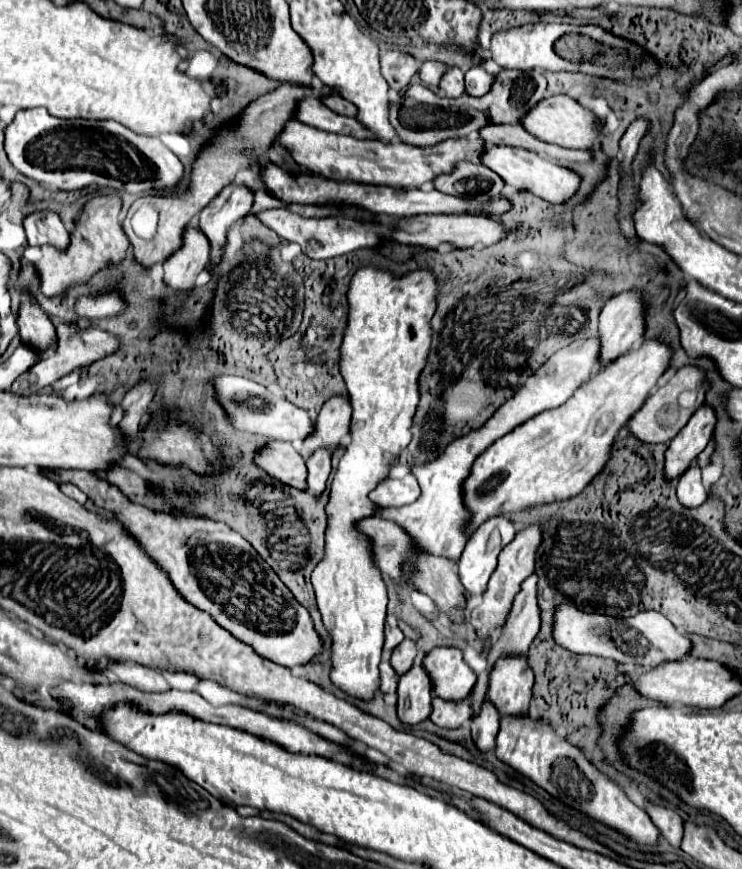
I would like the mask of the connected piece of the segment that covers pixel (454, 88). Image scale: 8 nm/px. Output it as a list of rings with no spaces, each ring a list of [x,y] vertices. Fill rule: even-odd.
[[[451,68],[451,70],[447,70],[447,74],[443,76],[443,80],[441,80],[439,86],[445,90],[447,98],[459,98],[459,96],[463,96],[463,94],[465,94],[463,72],[461,72],[459,68]]]

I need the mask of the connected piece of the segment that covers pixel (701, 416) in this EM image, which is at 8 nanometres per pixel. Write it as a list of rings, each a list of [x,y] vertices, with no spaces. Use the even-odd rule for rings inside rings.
[[[703,404],[687,422],[687,426],[671,440],[665,452],[665,478],[679,478],[697,454],[709,444],[715,430],[715,408]]]

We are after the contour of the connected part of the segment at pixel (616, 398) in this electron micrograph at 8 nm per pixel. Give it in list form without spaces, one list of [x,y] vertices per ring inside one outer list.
[[[647,338],[639,348],[607,362],[579,386],[563,406],[545,410],[493,442],[489,450],[473,462],[463,482],[463,502],[467,510],[475,514],[475,522],[467,526],[467,536],[497,514],[509,516],[539,504],[563,502],[583,492],[587,482],[607,464],[619,430],[623,430],[629,418],[643,406],[649,392],[653,392],[659,378],[671,366],[671,360],[671,344]]]

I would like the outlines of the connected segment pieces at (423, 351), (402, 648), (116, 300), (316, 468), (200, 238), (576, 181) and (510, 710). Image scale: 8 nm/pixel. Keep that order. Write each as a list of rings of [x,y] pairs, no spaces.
[[[369,266],[353,276],[347,296],[349,296],[349,324],[341,346],[341,374],[345,378],[353,406],[353,428],[351,428],[351,442],[347,444],[347,450],[341,456],[341,462],[337,466],[331,484],[331,500],[327,504],[329,530],[325,536],[325,558],[313,570],[311,582],[317,594],[317,606],[323,618],[323,626],[331,636],[331,648],[329,648],[331,682],[345,694],[359,698],[363,702],[371,702],[379,690],[379,662],[383,648],[387,588],[381,580],[381,572],[375,568],[371,560],[371,544],[361,532],[357,532],[355,522],[365,516],[373,516],[375,512],[375,504],[367,500],[367,494],[389,474],[389,462],[385,460],[383,454],[391,452],[393,456],[397,456],[411,440],[409,432],[411,418],[419,402],[417,378],[429,354],[429,344],[431,344],[429,320],[435,314],[437,284],[435,276],[425,270],[411,272],[405,278],[395,278],[385,270]]]
[[[405,638],[405,640],[393,650],[393,654],[391,654],[391,666],[393,666],[393,670],[397,672],[397,676],[403,676],[403,674],[411,668],[415,654],[417,654],[415,642],[409,640],[409,638]]]
[[[105,294],[105,296],[97,296],[97,298],[77,298],[77,322],[85,322],[89,326],[89,320],[97,320],[97,318],[107,318],[107,316],[115,316],[125,308],[123,300],[117,294]]]
[[[319,450],[313,458],[307,460],[307,488],[309,492],[315,496],[315,500],[319,500],[319,496],[323,494],[325,490],[325,482],[331,474],[331,458],[327,452]]]
[[[193,220],[183,234],[183,246],[179,254],[173,254],[163,264],[165,286],[171,292],[191,292],[195,288],[197,276],[209,264],[209,250],[207,238],[199,230],[197,220]]]
[[[491,146],[485,148],[481,162],[489,166],[493,172],[497,172],[509,186],[515,186],[517,190],[531,192],[543,200],[549,200],[553,204],[565,204],[569,202],[579,186],[581,186],[581,176],[565,166],[559,166],[547,158],[541,158],[535,152],[529,152],[525,148],[511,148],[511,146]]]
[[[525,656],[499,660],[489,678],[491,682],[489,682],[487,698],[497,706],[501,716],[527,716],[529,714],[529,704],[531,704],[531,694],[533,694],[533,672],[527,666]]]

